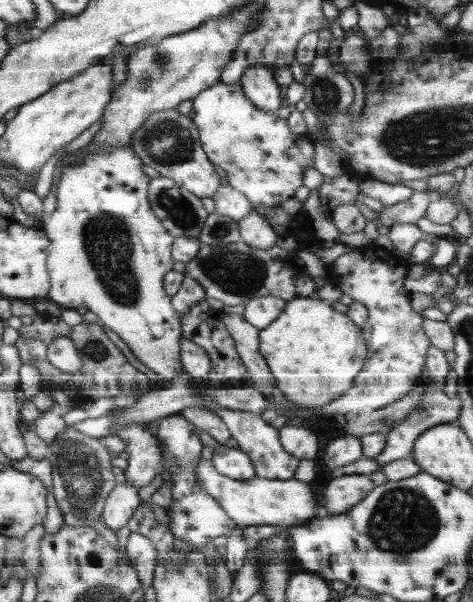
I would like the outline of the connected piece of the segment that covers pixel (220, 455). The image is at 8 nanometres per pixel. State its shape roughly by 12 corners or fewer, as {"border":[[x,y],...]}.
{"border":[[221,446],[211,461],[231,479],[255,477],[253,460],[240,449]]}

